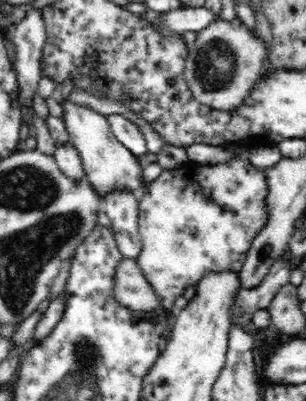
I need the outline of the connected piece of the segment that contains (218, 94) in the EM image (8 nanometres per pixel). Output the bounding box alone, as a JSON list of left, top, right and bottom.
[183,18,266,111]

